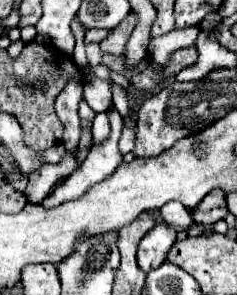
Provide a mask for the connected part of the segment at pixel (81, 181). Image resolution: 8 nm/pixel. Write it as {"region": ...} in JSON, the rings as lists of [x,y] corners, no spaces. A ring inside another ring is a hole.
{"region":[[[110,107],[106,113],[112,125],[110,137],[102,145],[90,149],[86,161],[62,185],[58,185],[50,197],[42,201],[44,207],[56,207],[60,201],[64,203],[80,197],[84,191],[88,191],[88,187],[112,175],[112,171],[116,171],[116,167],[122,163],[122,153],[118,151],[118,139],[124,127],[124,119],[114,107]]]}

